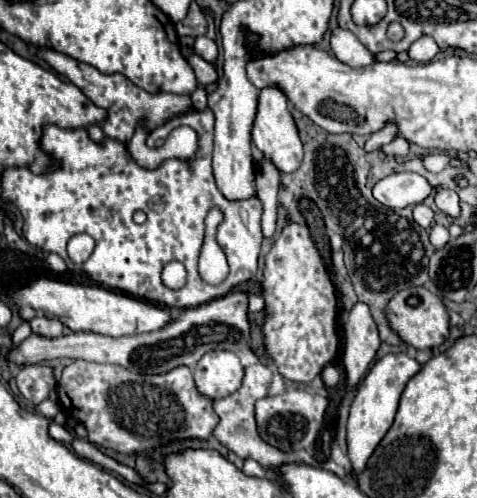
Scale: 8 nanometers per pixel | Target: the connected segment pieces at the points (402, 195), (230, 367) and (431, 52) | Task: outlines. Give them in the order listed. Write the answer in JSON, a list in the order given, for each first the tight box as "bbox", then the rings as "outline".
[{"bbox":[372,172,434,210],"outline":[[[398,172],[382,178],[374,188],[372,196],[386,208],[400,210],[424,202],[434,192],[432,184],[416,172]]]},{"bbox":[194,352,244,398],"outline":[[[206,352],[194,370],[196,388],[208,398],[226,398],[242,386],[244,366],[234,352]]]},{"bbox":[408,36,438,62],"outline":[[[422,36],[408,50],[408,56],[414,62],[430,62],[436,54],[438,54],[438,46],[436,46],[436,42],[430,36]]]}]

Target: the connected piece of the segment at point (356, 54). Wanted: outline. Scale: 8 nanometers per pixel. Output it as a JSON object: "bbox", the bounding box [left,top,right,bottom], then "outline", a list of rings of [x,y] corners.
{"bbox":[330,28,374,66],"outline":[[[334,28],[332,36],[330,36],[330,48],[336,54],[336,58],[344,64],[352,64],[352,66],[364,66],[364,64],[372,64],[374,56],[372,52],[348,30],[344,28]]]}

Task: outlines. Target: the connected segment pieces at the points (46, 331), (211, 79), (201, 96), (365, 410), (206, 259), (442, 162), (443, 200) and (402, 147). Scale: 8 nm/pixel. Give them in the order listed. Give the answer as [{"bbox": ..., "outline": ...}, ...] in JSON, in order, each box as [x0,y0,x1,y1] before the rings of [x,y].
[{"bbox":[30,318,64,338],"outline":[[[32,318],[30,326],[32,326],[32,332],[36,332],[40,336],[48,336],[48,338],[56,338],[64,332],[64,324],[60,320],[52,320],[52,318]]]},{"bbox":[188,54,216,84],"outline":[[[192,54],[192,56],[188,58],[188,62],[190,62],[190,66],[192,66],[194,74],[196,74],[196,80],[198,80],[200,84],[214,84],[214,82],[216,82],[216,70],[212,68],[212,64],[208,64],[206,60],[202,60],[202,58],[196,56],[196,54]]]},{"bbox":[190,86,208,110],"outline":[[[198,86],[198,88],[192,92],[190,100],[192,100],[192,106],[194,106],[196,110],[204,110],[204,108],[206,108],[206,100],[208,100],[208,90],[206,90],[204,86]]]},{"bbox":[348,352,420,472],"outline":[[[392,352],[376,360],[376,364],[370,368],[370,372],[364,376],[362,384],[358,386],[356,398],[350,406],[350,418],[348,418],[348,458],[352,462],[354,472],[362,472],[366,466],[366,460],[378,446],[378,442],[384,438],[388,428],[394,422],[400,394],[406,386],[406,382],[420,372],[420,364],[408,356],[406,352]]]},{"bbox":[198,207,228,284],"outline":[[[217,207],[211,208],[205,219],[204,244],[198,258],[198,272],[208,284],[220,284],[228,276],[226,256],[216,242],[216,231],[222,220],[223,214]]]},{"bbox":[422,154,452,172],"outline":[[[426,154],[422,160],[430,172],[442,172],[450,164],[452,156],[450,154]]]},{"bbox":[436,190,460,218],"outline":[[[440,190],[436,194],[436,206],[442,210],[442,214],[458,218],[460,216],[460,198],[454,190]]]},{"bbox":[384,138,408,156],"outline":[[[396,138],[394,142],[390,142],[388,146],[384,146],[386,150],[384,150],[384,154],[388,154],[388,156],[408,156],[408,140],[404,140],[404,138]]]}]

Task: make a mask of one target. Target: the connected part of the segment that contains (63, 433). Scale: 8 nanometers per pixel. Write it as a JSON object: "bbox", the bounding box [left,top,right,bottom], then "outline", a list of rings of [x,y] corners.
{"bbox":[49,423,74,444],"outline":[[[56,423],[50,424],[49,436],[64,444],[70,444],[74,439],[71,431]]]}

